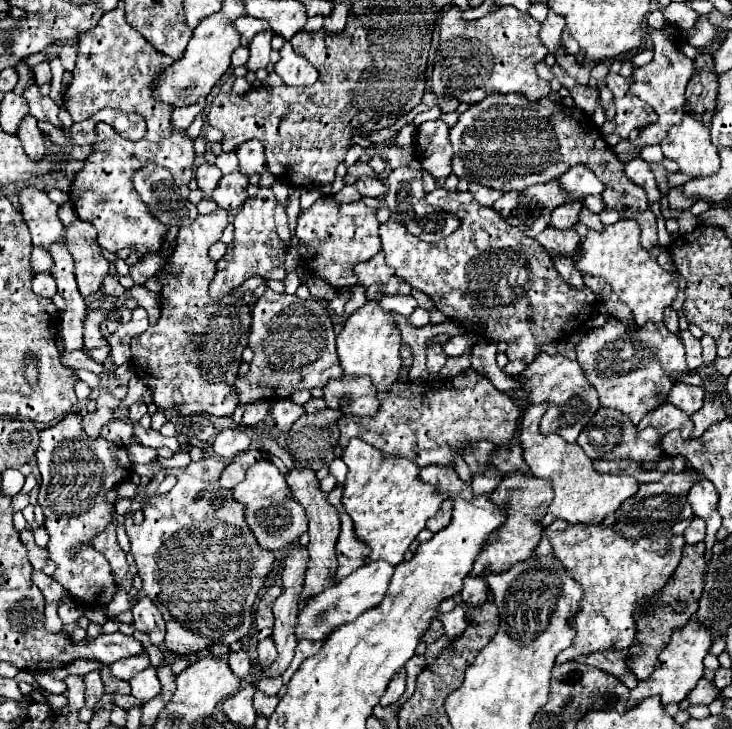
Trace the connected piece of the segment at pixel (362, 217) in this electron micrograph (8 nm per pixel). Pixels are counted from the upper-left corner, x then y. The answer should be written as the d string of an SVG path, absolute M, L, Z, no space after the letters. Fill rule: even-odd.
M318 198L308 210L302 210L298 216L296 236L306 246L306 254L302 256L304 266L324 278L336 290L338 284L356 284L354 266L358 262L370 260L382 250L378 226L380 222L376 218L376 212L362 200L340 204L334 198Z

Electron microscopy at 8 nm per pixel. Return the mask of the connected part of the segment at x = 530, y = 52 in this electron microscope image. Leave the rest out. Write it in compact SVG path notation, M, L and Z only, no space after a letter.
M452 6L440 22L440 44L430 78L432 90L454 96L466 104L480 102L496 92L520 92L532 102L546 98L550 82L538 78L536 64L546 58L548 48L538 34L540 22L512 6L502 6L498 12L480 20L464 20L458 8Z

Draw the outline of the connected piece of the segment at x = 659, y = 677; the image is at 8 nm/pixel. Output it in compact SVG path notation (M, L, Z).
M692 618L686 626L682 628L676 628L670 636L670 642L664 646L664 650L658 654L658 660L656 660L656 666L654 666L654 672L638 682L638 686L630 692L630 702L628 702L628 708L636 706L640 700L648 698L648 696L654 696L654 694L662 694L662 704L672 704L672 702L682 702L688 692L698 684L698 680L702 678L704 674L704 656L710 652L712 648L712 636L708 632L708 628L704 628L704 624L700 626L700 622L696 618Z

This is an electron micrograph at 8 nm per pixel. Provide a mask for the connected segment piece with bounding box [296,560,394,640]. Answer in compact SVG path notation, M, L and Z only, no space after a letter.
M382 560L368 562L368 564L360 566L356 572L352 572L350 576L346 576L336 586L326 588L322 594L314 596L312 600L306 600L306 606L298 612L298 618L302 618L302 622L296 628L296 638L298 640L302 640L302 638L322 640L338 626L356 620L360 614L364 614L370 608L376 608L388 592L392 572L394 572L394 566L388 562L382 562Z

